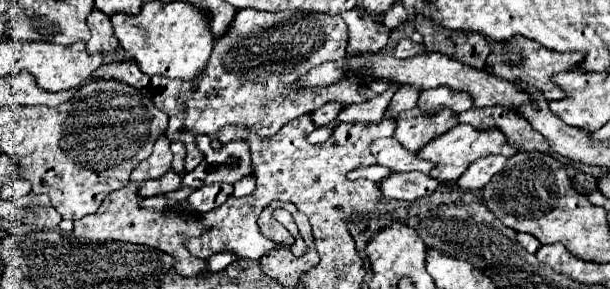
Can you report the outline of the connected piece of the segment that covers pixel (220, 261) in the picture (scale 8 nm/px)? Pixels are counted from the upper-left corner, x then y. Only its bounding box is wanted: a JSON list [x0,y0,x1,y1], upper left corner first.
[207,253,237,273]

